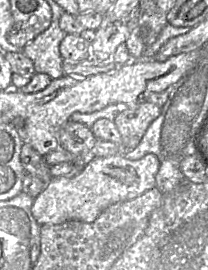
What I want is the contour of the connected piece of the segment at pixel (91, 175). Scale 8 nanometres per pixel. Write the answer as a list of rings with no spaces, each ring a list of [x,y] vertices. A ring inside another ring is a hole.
[[[119,154],[94,158],[73,177],[56,177],[34,198],[31,212],[40,226],[70,220],[93,222],[108,206],[134,199],[156,186],[160,162],[154,154],[129,160]]]

